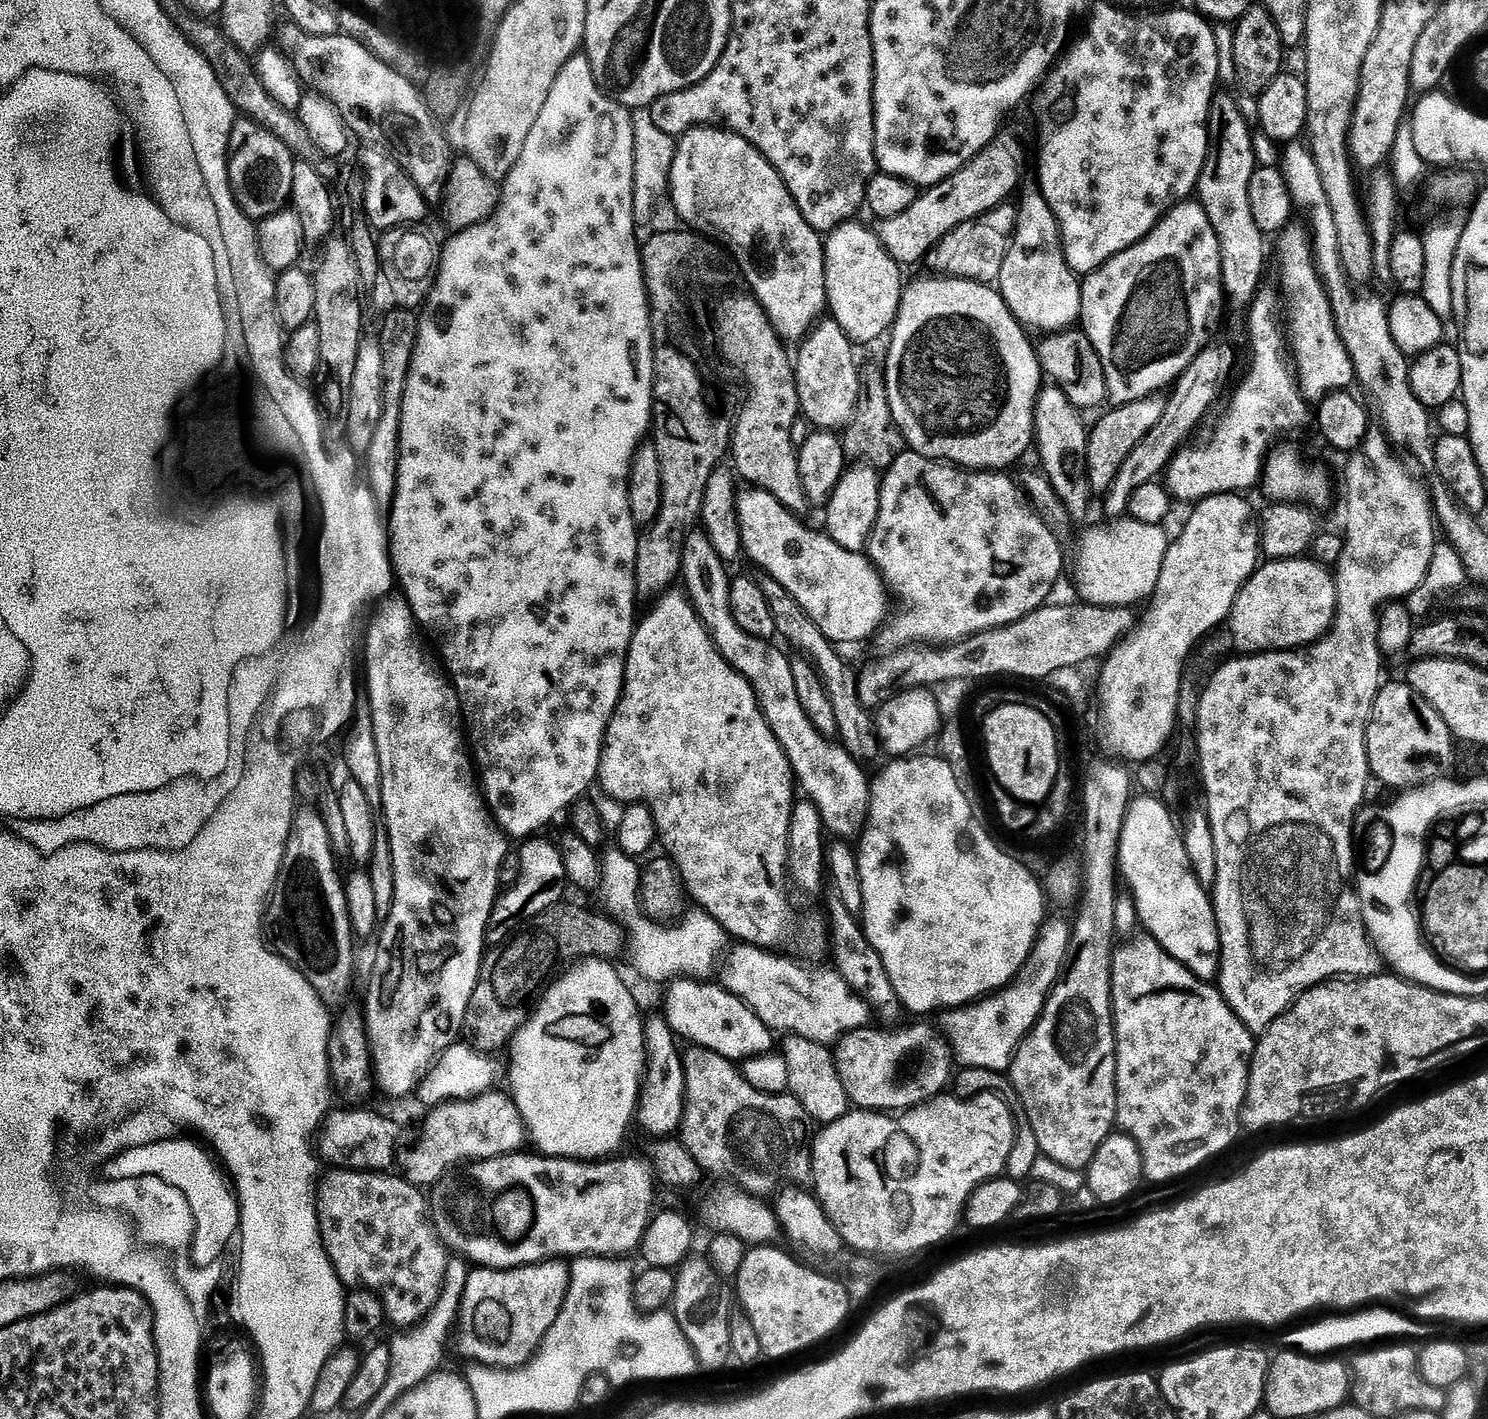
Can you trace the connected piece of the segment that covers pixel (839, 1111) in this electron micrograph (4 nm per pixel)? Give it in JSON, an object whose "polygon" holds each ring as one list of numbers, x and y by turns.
{"polygon":[[789,1035,785,1040,788,1041,784,1044,782,1055,788,1064,787,1091,796,1097,813,1121,817,1120,817,1125,833,1124,850,1110,846,1086,842,1084,833,1049,805,1036]]}

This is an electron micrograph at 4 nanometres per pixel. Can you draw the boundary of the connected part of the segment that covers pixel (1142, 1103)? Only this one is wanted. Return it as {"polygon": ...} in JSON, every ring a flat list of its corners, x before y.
{"polygon":[[1143,935,1129,944,1120,944,1112,953,1118,1124,1143,1152,1144,1176,1156,1184,1164,1184,1198,1171,1207,1160,1222,1155,1242,1132,1240,1111,1248,1097,1256,1040,1254,1033,1224,1001,1219,987,1199,980,1185,964,1176,961,1155,936]]}

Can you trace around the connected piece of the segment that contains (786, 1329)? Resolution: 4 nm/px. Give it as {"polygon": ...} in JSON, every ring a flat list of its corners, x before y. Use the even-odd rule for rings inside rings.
{"polygon":[[756,1246,751,1249,745,1255,744,1261,741,1264,741,1268,738,1272,735,1273,734,1279,736,1279,736,1288,734,1284,734,1292,738,1297,738,1302,742,1305,742,1310,746,1313,750,1319,752,1319,754,1329,758,1332,759,1341,761,1343,761,1350,763,1355,769,1360,784,1360,787,1356,796,1356,799,1352,804,1352,807,1348,812,1348,815,1344,820,1344,823,1342,827,1336,832,1336,844,1323,848,1320,848,1311,852,1308,852,1300,848,1297,848,1292,839,1284,836,1280,831,1280,828,1276,819,1276,816,1272,811,1272,804,1264,799,1264,794,1257,791,1256,788,1252,783,1252,782,1249,778,1248,779,1246]]}

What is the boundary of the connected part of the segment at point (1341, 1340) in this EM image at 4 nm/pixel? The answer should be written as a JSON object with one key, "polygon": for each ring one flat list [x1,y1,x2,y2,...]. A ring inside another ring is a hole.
{"polygon":[[1372,1306,1367,1310,1353,1311,1351,1314,1332,1314,1329,1316,1332,1316,1329,1320,1308,1324,1305,1328,1290,1333,1287,1347,1317,1358,1324,1358,1329,1354,1340,1354,1336,1352,1342,1351,1343,1348,1356,1348,1359,1344,1376,1346,1381,1342,1400,1342,1403,1341,1400,1340,1403,1336,1409,1336,1412,1340,1421,1339,1420,1341,1423,1341,1425,1339,1425,1337,1423,1338,1425,1328,1423,1323,1417,1322,1411,1315,1405,1314,1403,1311,1389,1310,1384,1306]]}

